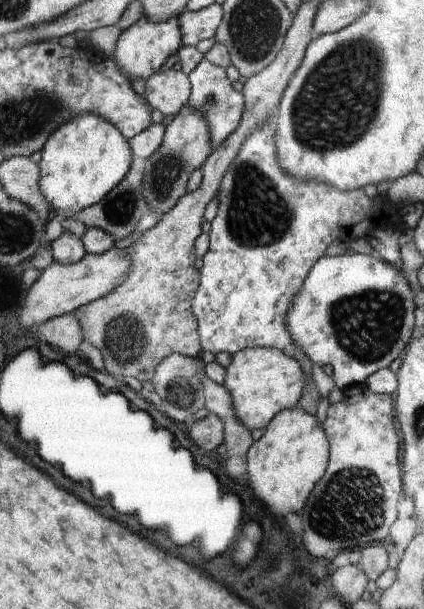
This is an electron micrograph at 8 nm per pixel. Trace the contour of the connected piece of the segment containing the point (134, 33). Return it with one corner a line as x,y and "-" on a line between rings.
143,16
136,24
131,24
130,28
122,32
120,40
117,40
114,62
127,80
141,78
141,80
147,81
147,78
160,72
160,68
168,58
177,54
182,47
183,40
181,40
181,28
179,28
177,16
164,22
155,22
155,20
149,20
147,16

